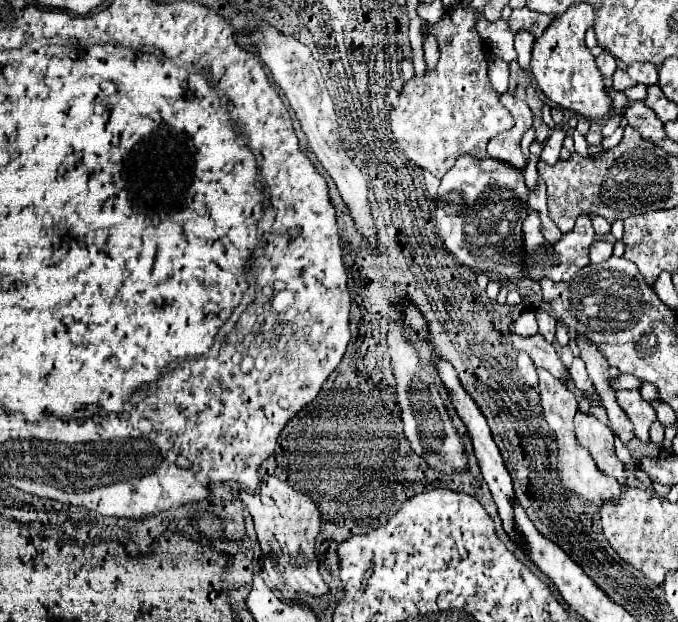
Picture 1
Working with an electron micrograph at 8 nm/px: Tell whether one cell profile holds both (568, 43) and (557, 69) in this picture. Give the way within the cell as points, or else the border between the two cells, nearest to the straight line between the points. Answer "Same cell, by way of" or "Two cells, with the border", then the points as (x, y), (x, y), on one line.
Same cell, by way of (564, 64)

